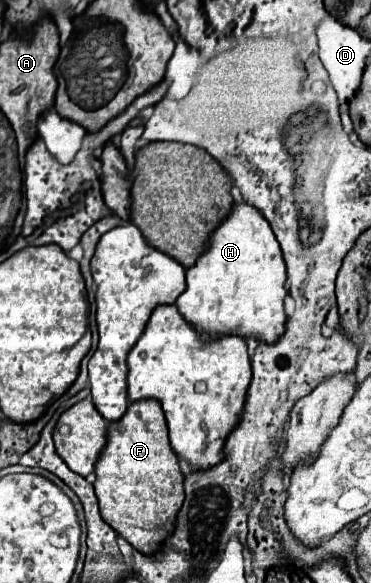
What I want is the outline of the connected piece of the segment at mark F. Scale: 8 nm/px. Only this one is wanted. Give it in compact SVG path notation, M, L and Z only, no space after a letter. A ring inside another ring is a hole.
M147 400L147 402L129 404L127 414L117 424L111 424L109 436L107 436L107 446L103 448L103 452L101 452L101 456L95 464L95 474L97 474L95 494L99 498L101 518L119 536L123 536L137 552L141 552L145 556L151 556L163 546L163 542L167 540L167 536L175 528L177 512L179 512L179 508L185 500L183 474L181 474L181 468L179 468L179 460L173 454L173 448L169 444L167 422L165 422L165 416L163 416L163 410L161 410L159 402ZM117 424L125 426L125 430L123 432L115 430Z

